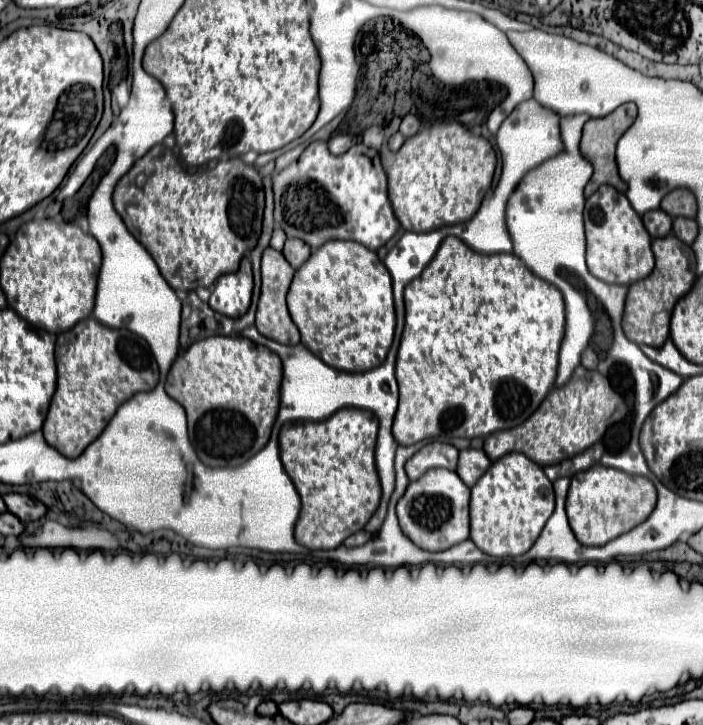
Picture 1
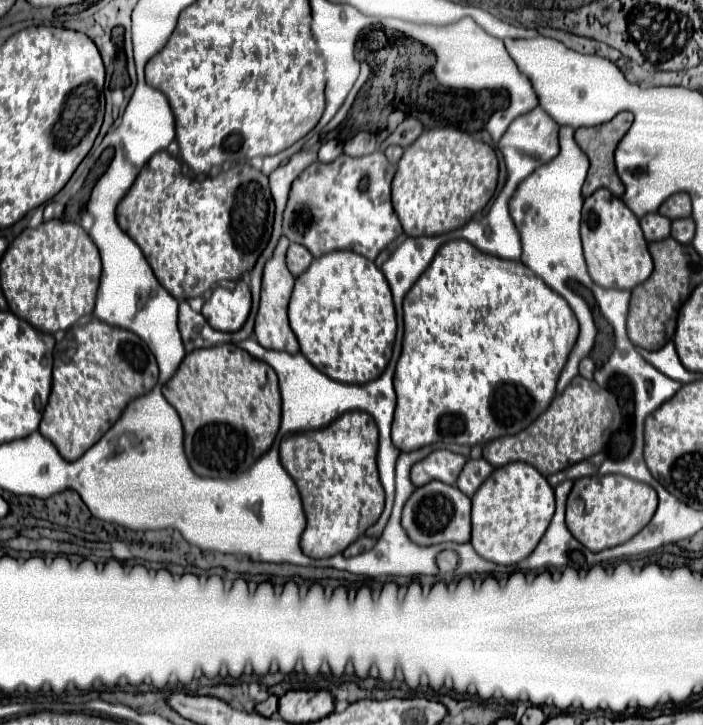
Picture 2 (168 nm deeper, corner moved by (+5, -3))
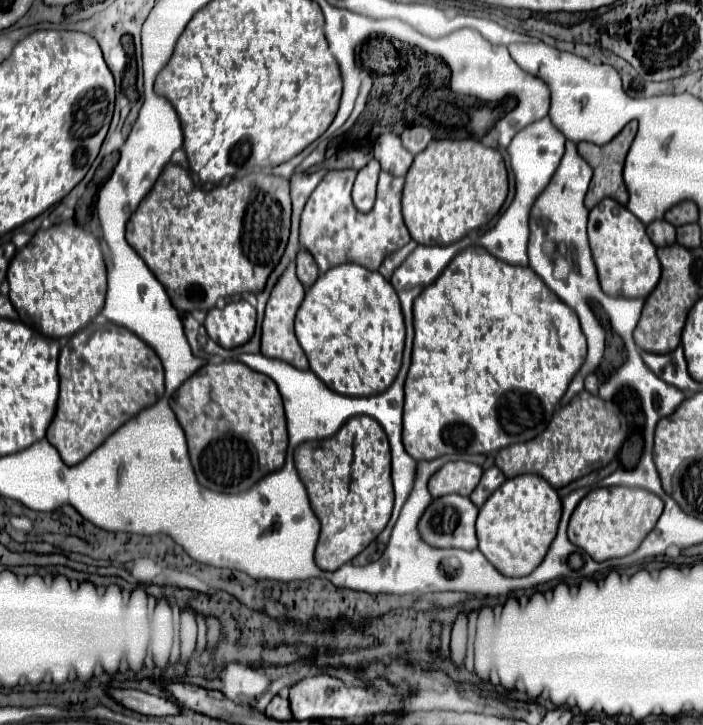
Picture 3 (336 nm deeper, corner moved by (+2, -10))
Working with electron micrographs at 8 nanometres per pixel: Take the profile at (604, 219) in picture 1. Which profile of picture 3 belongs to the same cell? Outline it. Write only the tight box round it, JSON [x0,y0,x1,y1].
[589,198,661,298]

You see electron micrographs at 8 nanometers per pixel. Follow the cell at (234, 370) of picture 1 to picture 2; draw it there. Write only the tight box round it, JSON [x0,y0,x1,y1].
[166,345,280,477]

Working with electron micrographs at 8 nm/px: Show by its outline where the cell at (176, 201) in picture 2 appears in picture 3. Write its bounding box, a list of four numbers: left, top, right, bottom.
[127,164,291,312]

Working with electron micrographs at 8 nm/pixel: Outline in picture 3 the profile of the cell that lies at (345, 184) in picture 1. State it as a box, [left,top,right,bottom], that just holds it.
[299,170,411,274]

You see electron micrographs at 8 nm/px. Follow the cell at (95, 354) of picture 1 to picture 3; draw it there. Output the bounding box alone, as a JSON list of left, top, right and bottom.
[47,322,165,466]

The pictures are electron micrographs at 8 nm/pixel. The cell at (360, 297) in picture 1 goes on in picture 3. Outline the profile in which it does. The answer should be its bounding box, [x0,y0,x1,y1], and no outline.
[295,264,405,396]

